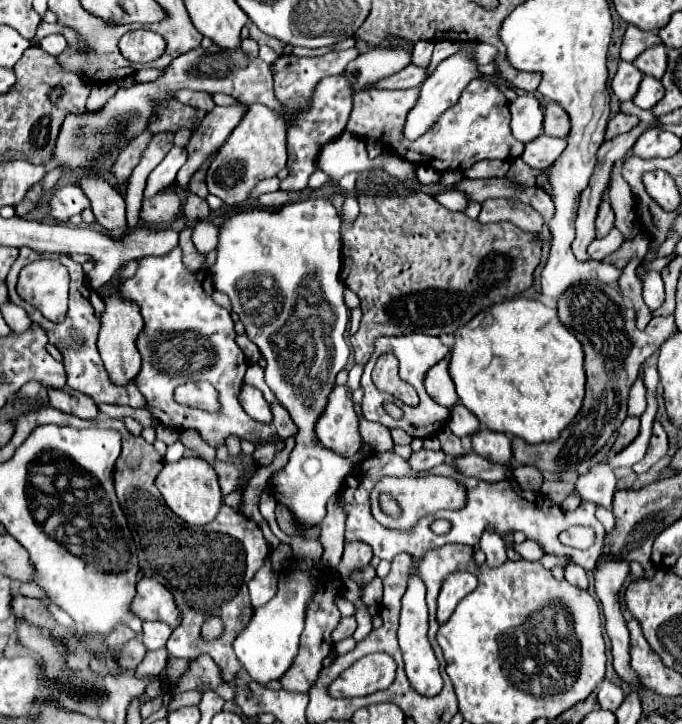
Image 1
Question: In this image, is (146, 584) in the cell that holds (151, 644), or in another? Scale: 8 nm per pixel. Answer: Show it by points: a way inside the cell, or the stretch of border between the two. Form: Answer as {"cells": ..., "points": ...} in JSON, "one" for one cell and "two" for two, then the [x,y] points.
{"cells":"two","points":[[143,622],[165,622],[172,629]]}

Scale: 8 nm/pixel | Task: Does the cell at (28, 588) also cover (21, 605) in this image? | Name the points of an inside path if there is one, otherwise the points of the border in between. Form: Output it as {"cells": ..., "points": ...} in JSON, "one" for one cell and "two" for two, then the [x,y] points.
{"cells":"two","points":[[17,589],[19,594],[22,594],[23,596],[28,596],[29,598],[38,598],[39,600],[46,601]]}

